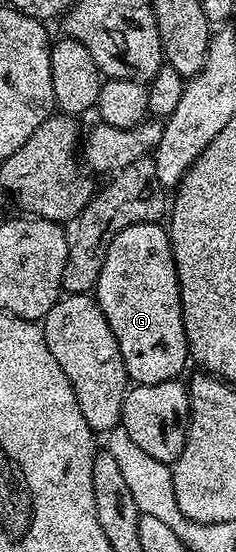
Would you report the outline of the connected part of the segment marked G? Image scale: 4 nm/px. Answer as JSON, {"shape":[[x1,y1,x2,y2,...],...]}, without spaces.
{"shape":[[160,222,134,224,114,236,96,281,94,297,106,316,106,324,110,324,110,332,114,332,114,340,118,340,133,383,149,386,181,377,190,355,172,245]]}

